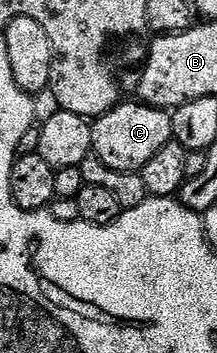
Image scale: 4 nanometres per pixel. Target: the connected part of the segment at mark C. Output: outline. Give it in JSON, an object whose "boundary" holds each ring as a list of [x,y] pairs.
{"boundary":[[[137,100],[120,103],[103,117],[93,118],[90,130],[92,131],[93,156],[100,159],[112,171],[125,173],[141,173],[144,163],[160,151],[169,141],[174,140],[172,131],[172,116],[165,109],[153,109],[151,105],[143,105]]]}

